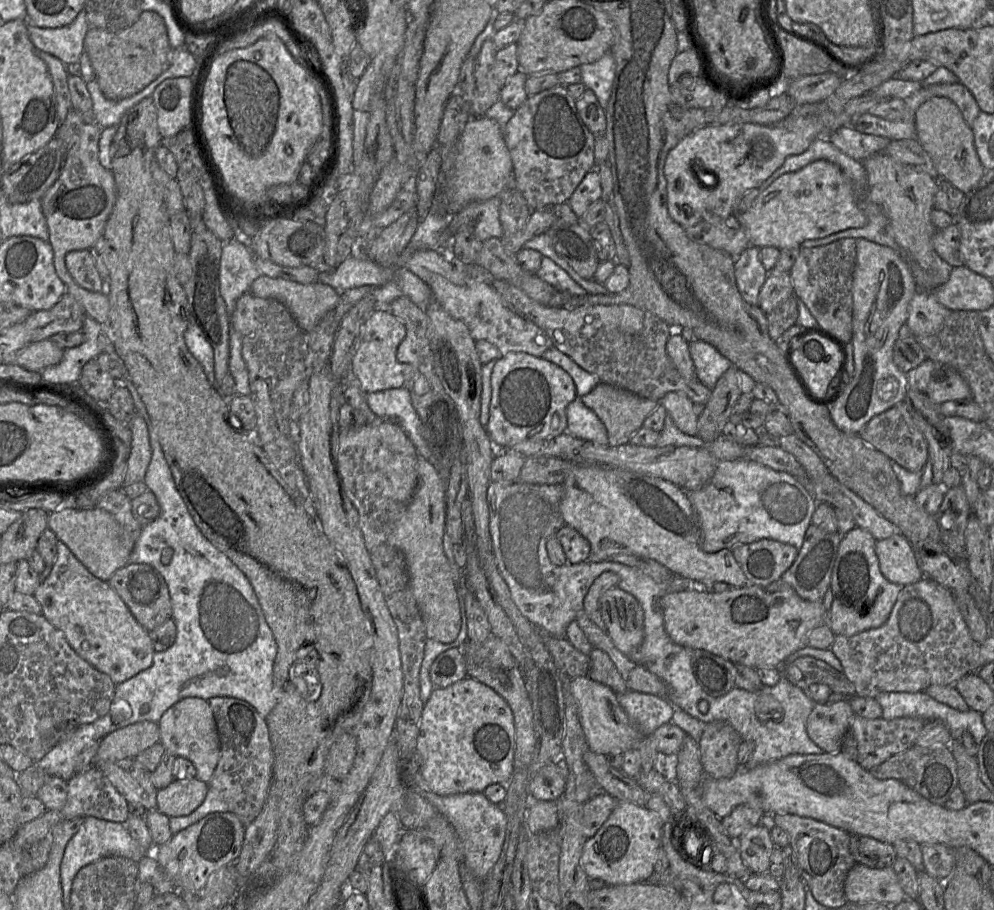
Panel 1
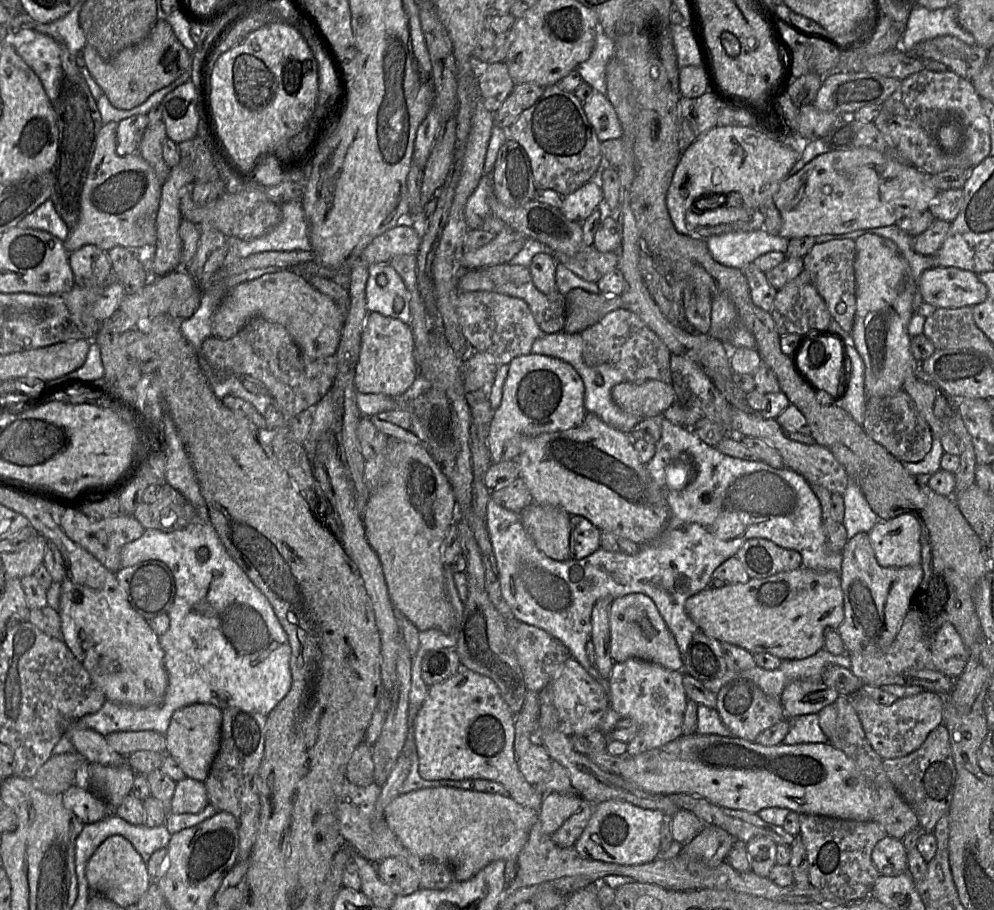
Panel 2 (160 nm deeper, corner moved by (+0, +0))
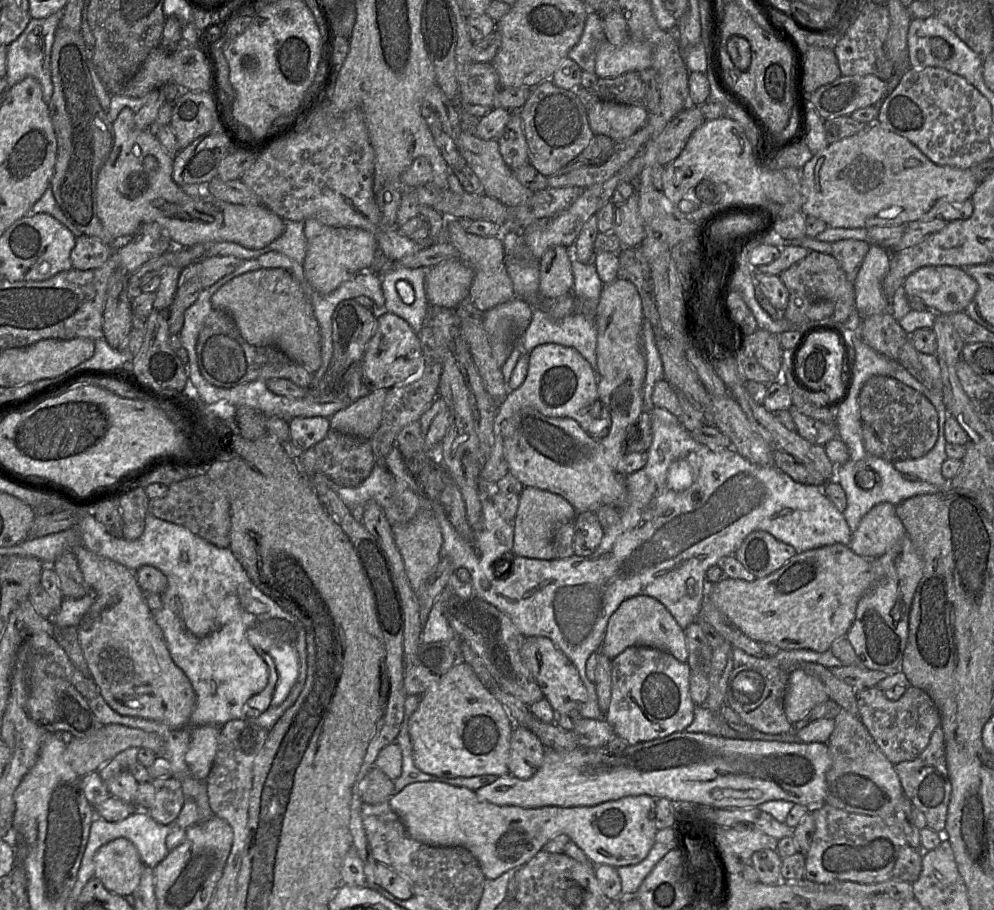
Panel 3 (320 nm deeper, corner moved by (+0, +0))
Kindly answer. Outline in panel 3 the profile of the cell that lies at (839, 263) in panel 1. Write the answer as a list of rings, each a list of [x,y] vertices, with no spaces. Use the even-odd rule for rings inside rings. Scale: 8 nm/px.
[[[843,239],[833,242],[831,245],[830,254],[839,262],[847,280],[854,285],[863,259],[869,251],[870,244],[863,240]]]

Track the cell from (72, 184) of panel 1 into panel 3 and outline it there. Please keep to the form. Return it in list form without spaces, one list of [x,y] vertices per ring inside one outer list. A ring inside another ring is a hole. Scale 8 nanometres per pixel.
[[[125,107],[113,125],[113,147],[101,167],[96,182],[96,211],[104,229],[115,239],[113,247],[119,246],[134,236],[141,225],[147,222],[158,223],[169,236],[172,246],[189,247],[197,243],[234,242],[246,248],[260,249],[277,239],[285,230],[284,219],[270,211],[264,205],[241,205],[227,203],[209,194],[192,197],[187,195],[173,179],[174,157],[171,156],[156,135],[149,129],[139,129],[134,121],[135,113]],[[152,155],[158,160],[158,169],[148,171],[144,167],[144,158]]]

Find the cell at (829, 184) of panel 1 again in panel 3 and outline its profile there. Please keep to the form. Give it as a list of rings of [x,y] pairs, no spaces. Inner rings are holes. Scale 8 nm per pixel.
[[[874,123],[857,134],[828,144],[801,168],[801,211],[806,216],[824,220],[830,227],[896,226],[938,217],[941,205],[970,199],[978,184],[970,169],[937,165],[907,138]]]

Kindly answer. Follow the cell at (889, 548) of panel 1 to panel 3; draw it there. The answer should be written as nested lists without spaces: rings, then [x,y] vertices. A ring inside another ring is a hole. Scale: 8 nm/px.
[[[883,502],[874,506],[852,532],[848,545],[857,555],[876,559],[886,554],[906,536],[906,529],[896,514],[896,506]]]

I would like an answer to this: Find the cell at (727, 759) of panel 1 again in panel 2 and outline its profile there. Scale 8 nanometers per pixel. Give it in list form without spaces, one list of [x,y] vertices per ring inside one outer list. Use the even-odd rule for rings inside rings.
[[[745,678],[733,679],[720,689],[716,710],[731,736],[748,741],[754,741],[761,732],[786,718],[781,698],[768,696],[753,681]]]

